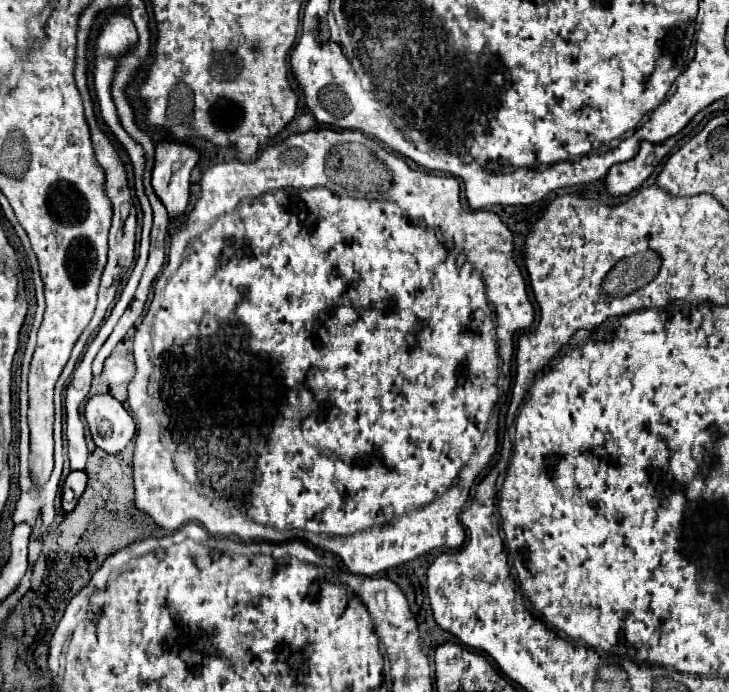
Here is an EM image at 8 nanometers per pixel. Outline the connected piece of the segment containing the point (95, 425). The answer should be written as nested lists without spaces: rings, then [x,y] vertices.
[[[96,394],[86,402],[86,422],[94,444],[108,454],[118,454],[136,432],[132,416],[110,394]]]

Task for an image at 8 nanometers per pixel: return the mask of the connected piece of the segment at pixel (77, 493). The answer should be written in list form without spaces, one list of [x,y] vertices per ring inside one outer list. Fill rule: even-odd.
[[[70,472],[66,482],[64,482],[64,490],[74,490],[74,502],[82,496],[86,486],[86,474],[84,472]]]

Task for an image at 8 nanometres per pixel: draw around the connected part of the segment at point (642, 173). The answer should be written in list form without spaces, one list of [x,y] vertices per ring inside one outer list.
[[[676,136],[658,146],[650,146],[644,142],[642,150],[630,162],[614,164],[612,170],[604,178],[608,196],[620,198],[620,196],[630,194],[632,190],[636,190],[654,172],[654,164],[660,162],[676,146],[676,142],[678,142]]]

